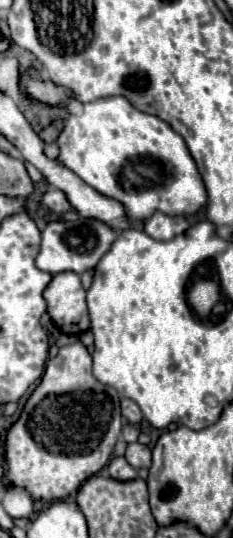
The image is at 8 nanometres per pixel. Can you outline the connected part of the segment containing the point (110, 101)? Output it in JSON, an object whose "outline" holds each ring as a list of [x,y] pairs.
{"outline":[[[112,96],[84,104],[84,110],[80,114],[68,118],[56,144],[60,148],[56,160],[62,166],[70,168],[76,176],[80,176],[102,196],[118,200],[126,208],[126,218],[130,222],[142,222],[156,210],[168,216],[192,216],[208,202],[202,176],[196,168],[194,158],[188,152],[184,138],[158,116],[136,110],[124,96]]]}

